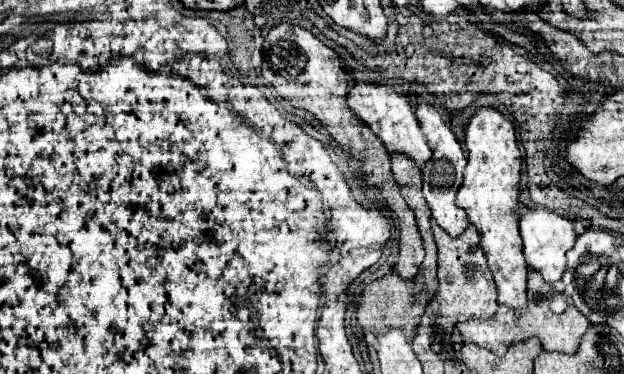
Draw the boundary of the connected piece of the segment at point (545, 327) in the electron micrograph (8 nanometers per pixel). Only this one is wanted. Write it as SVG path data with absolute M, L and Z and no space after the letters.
M529 271L529 307L527 309L511 309L505 305L499 305L499 311L493 319L487 321L479 321L479 319L471 319L465 323L459 323L459 333L463 335L465 343L475 343L495 355L503 355L507 351L507 347L521 343L523 339L529 337L537 337L543 345L545 351L557 351L557 353L567 353L573 355L575 349L579 349L579 339L583 337L583 333L587 331L589 323L587 317L583 313L579 313L573 305L567 307L567 311L563 315L555 315L549 309L549 297L555 293L555 289L549 283L543 283L543 277L537 271Z

